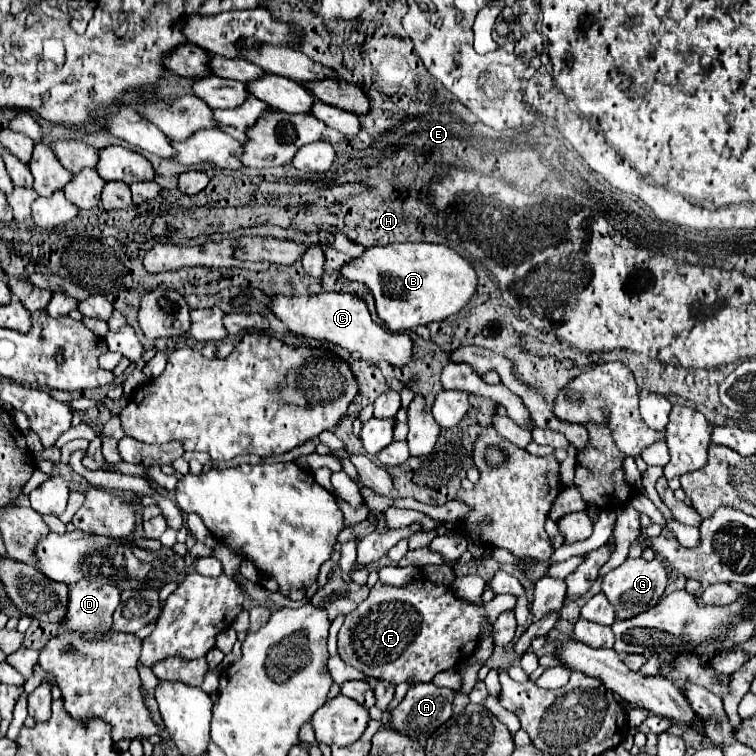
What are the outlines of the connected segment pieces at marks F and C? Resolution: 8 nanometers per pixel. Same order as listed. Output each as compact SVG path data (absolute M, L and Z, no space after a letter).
M417 576L405 586L389 586L377 582L371 594L353 612L347 614L339 630L339 656L353 668L387 680L391 684L415 680L431 682L437 672L457 668L477 650L483 620L491 626L497 616L515 606L515 596L495 596L491 602L471 604L459 600L445 584L435 584Z
M323 292L319 296L275 296L271 298L271 312L293 332L307 338L317 338L333 346L345 348L349 354L361 354L371 366L377 366L379 360L389 362L391 366L407 366L413 360L413 342L406 333L394 333L371 320L371 314L365 302L355 294L337 294Z

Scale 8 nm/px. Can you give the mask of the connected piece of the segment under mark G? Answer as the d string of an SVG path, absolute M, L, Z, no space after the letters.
M627 558L621 566L611 570L603 578L603 594L615 608L617 620L629 620L633 616L653 608L659 602L659 598L663 596L665 586L667 586L667 572L663 568L663 562L659 562L659 560L645 562L643 558L637 558L637 560Z

